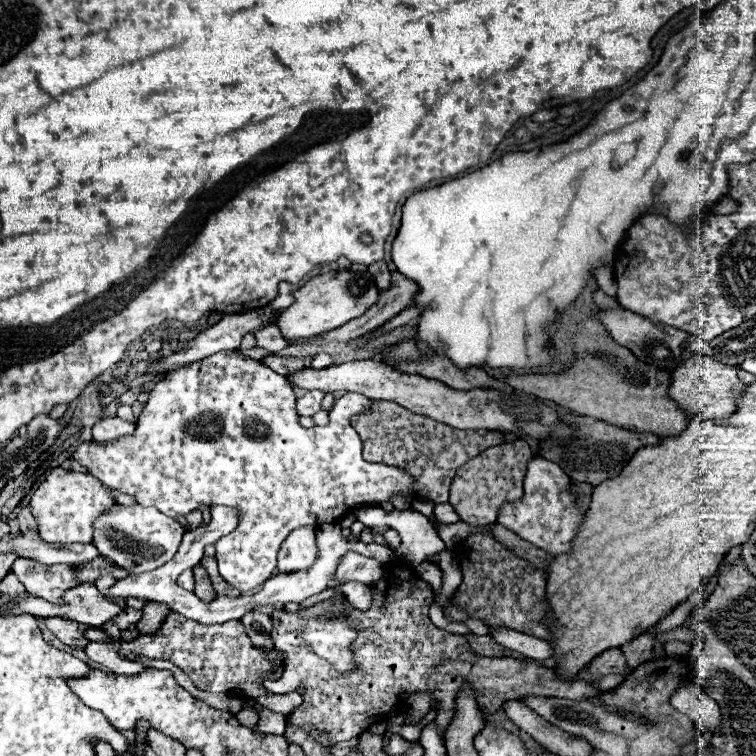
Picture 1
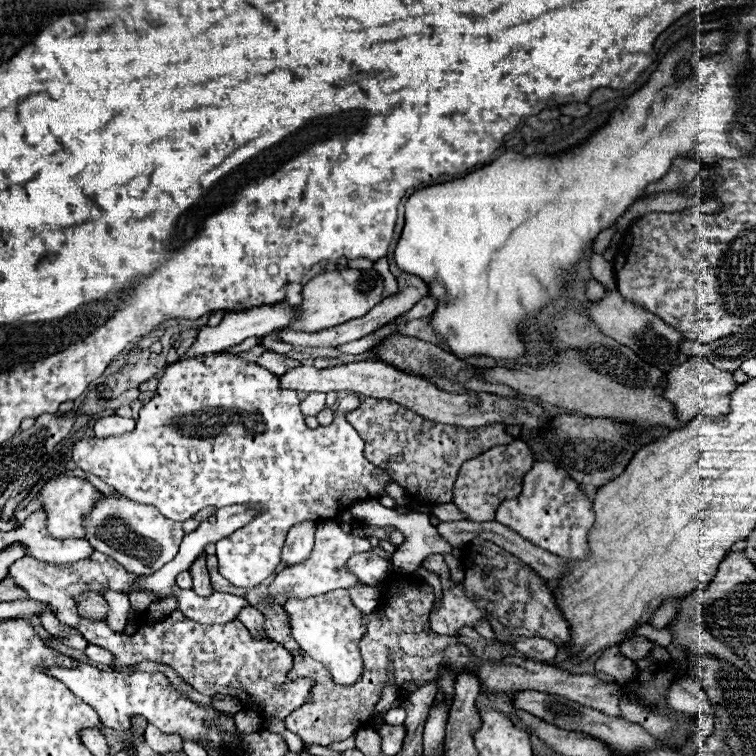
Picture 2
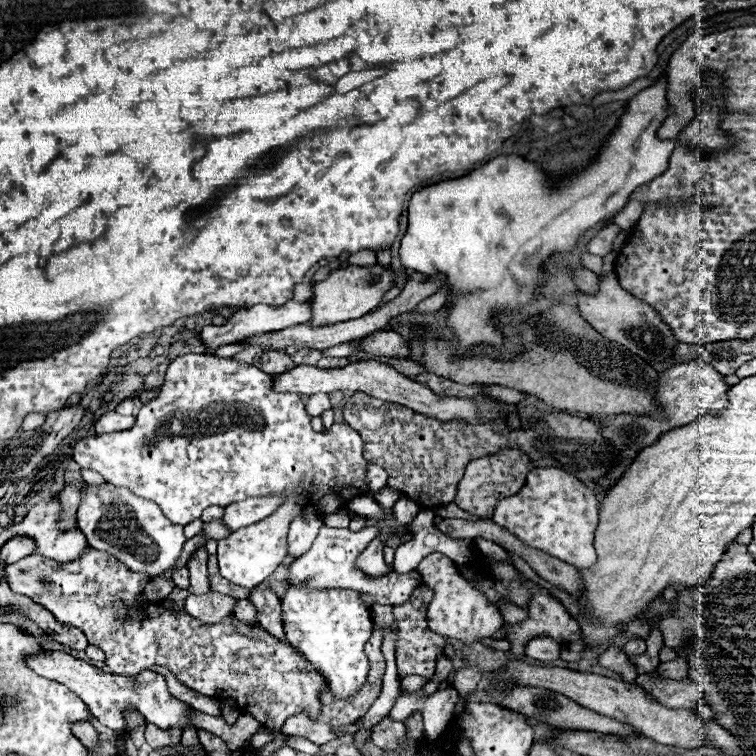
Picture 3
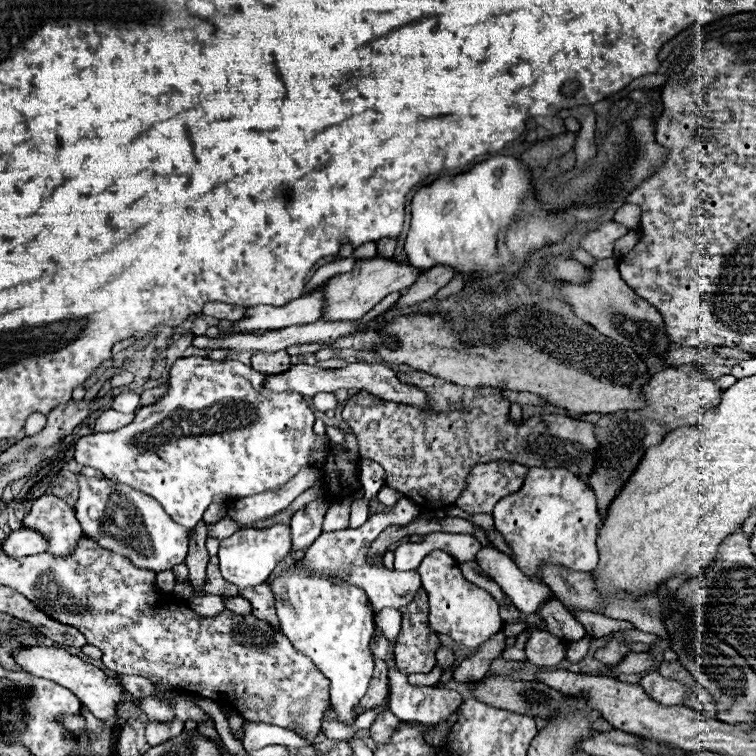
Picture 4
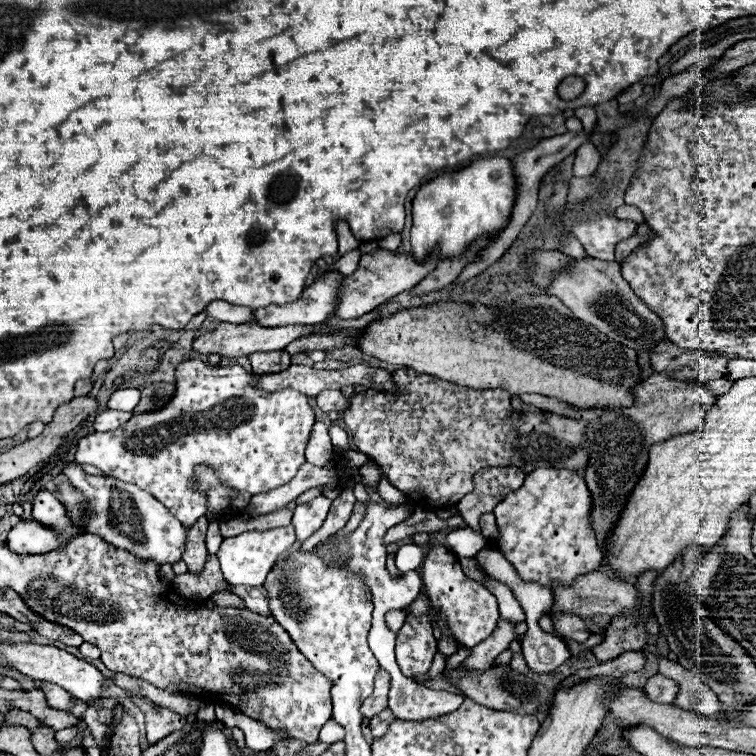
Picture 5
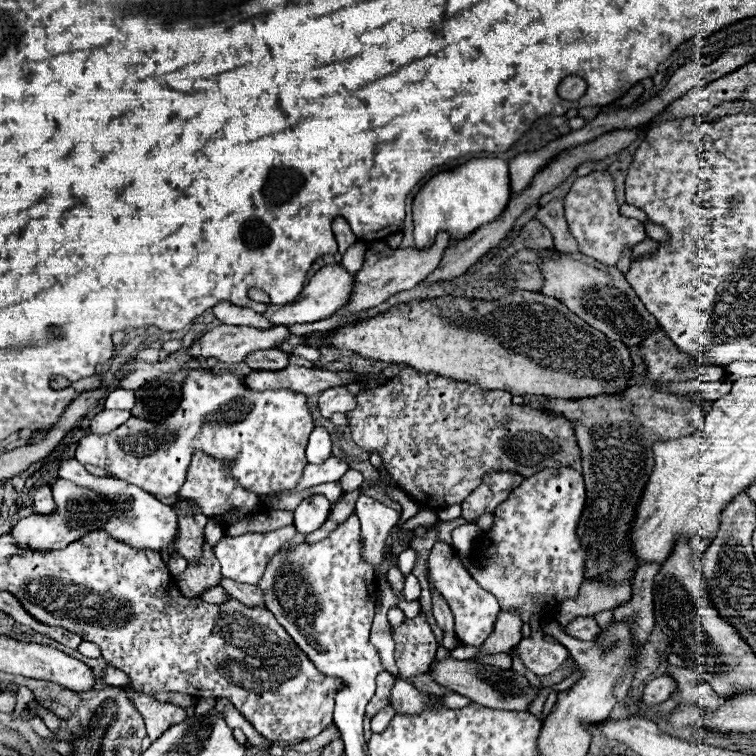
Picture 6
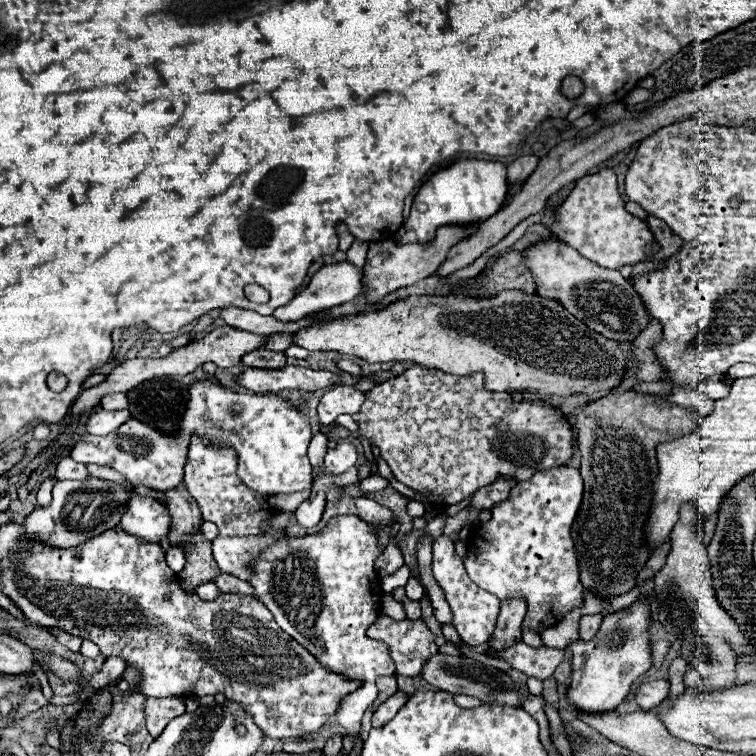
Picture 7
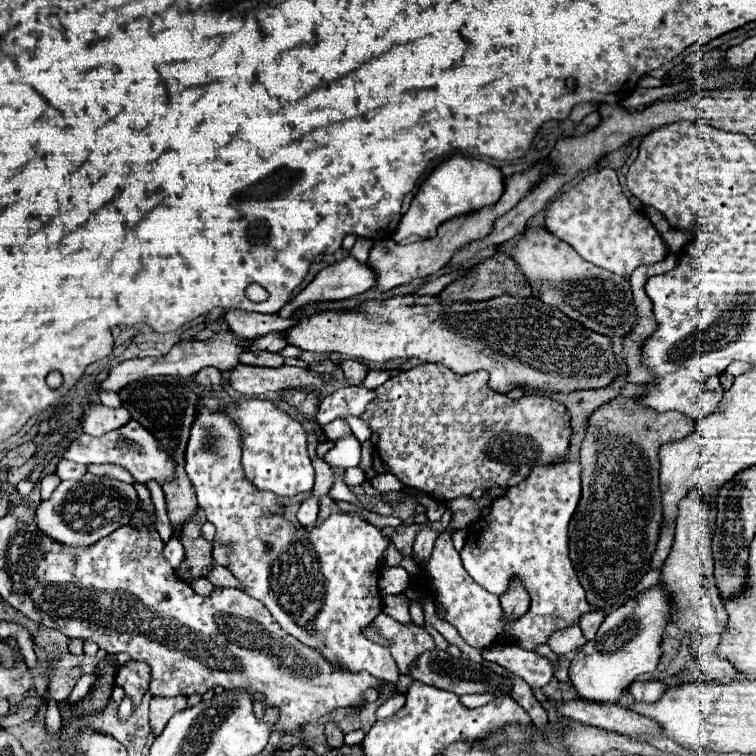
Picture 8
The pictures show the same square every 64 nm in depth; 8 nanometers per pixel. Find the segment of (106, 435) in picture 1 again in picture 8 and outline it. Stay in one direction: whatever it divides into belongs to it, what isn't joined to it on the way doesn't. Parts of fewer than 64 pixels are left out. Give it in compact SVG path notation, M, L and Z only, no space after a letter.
M90 404L82 414L82 430L90 436L102 436L130 422L130 412L126 408L108 408L102 404Z

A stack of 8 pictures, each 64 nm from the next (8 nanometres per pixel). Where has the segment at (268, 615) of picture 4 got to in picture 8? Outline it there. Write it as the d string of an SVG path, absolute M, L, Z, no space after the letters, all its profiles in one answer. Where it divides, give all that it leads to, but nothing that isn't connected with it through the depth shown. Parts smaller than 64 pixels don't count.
M212 560L212 564L210 564L206 580L212 582L214 586L220 586L220 588L238 588L240 586L238 580L222 564L218 564L216 560Z

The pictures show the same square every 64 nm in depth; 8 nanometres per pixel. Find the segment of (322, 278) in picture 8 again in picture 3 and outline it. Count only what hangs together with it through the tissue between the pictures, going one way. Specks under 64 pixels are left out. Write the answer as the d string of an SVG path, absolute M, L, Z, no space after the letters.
M286 302L284 306L268 306L268 304L256 304L252 308L244 308L240 312L236 312L224 326L206 326L200 334L202 342L204 342L204 348L208 350L216 350L220 346L226 346L226 344L234 344L238 340L244 340L248 336L256 336L256 334L268 334L268 332L274 332L274 330L284 330L284 328L290 328L290 326L296 326L296 324L306 324L312 320L312 304L310 302Z

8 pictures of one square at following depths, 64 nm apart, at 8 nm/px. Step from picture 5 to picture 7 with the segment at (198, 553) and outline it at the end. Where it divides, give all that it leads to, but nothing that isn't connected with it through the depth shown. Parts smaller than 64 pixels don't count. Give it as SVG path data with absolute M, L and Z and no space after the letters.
M180 482L178 488L164 492L166 500L168 500L166 506L168 506L168 512L172 518L168 540L170 540L170 544L182 546L182 548L184 548L184 544L182 544L184 536L196 534L200 530L200 524L204 522L196 500L192 500L192 496L184 488L186 488L184 482Z

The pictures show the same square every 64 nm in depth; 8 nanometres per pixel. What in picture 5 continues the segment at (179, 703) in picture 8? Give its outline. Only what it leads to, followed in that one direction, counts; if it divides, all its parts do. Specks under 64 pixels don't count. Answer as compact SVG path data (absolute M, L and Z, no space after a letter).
M128 692L128 698L144 712L146 738L150 744L154 744L156 740L162 740L164 736L168 736L168 732L174 732L176 728L182 728L186 724L186 716L180 716L174 710L162 708L162 706L154 704L152 700L144 698L142 694Z

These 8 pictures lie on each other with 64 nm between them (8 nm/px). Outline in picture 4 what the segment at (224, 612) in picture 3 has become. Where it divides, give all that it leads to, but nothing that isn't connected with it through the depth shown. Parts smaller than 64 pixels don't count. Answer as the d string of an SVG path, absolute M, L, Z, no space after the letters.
M200 596L196 600L190 600L190 606L202 616L216 616L224 610L224 602L220 596Z

